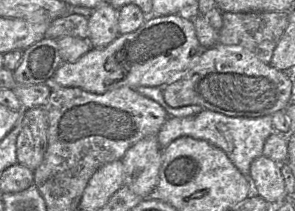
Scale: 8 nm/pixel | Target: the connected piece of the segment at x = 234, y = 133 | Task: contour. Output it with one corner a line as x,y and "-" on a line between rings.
204,109
192,116
170,116
161,127
157,137
162,149
166,148
175,139
183,136
206,140
222,149
239,171
249,176
251,163
257,157
263,155
265,141
273,132
275,132
273,115
257,118
231,117

